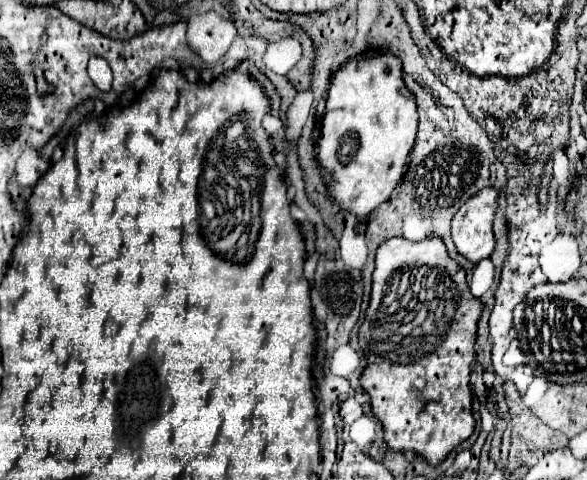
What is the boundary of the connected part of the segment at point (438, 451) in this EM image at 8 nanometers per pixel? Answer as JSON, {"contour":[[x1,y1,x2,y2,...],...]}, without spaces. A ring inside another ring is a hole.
{"contour":[[389,238,377,248,371,302,359,330,359,346,367,358,361,386,371,396,371,410,383,424,385,442,391,450,413,450,423,454,431,464,439,464,453,448,471,436,475,420,471,414,473,396,469,378,481,312,483,302,471,294,465,282,465,270,447,254,447,246,441,238,421,242]]}

